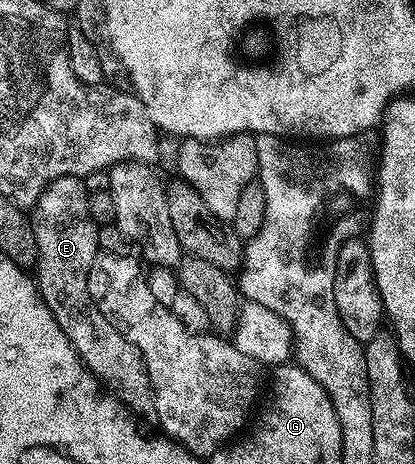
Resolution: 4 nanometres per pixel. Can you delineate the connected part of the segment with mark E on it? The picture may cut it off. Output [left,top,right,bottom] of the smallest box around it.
[31,177,156,415]

